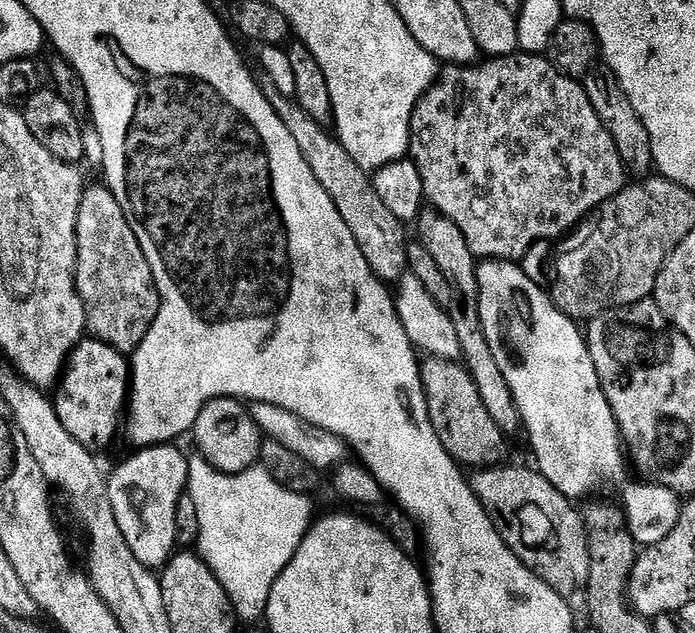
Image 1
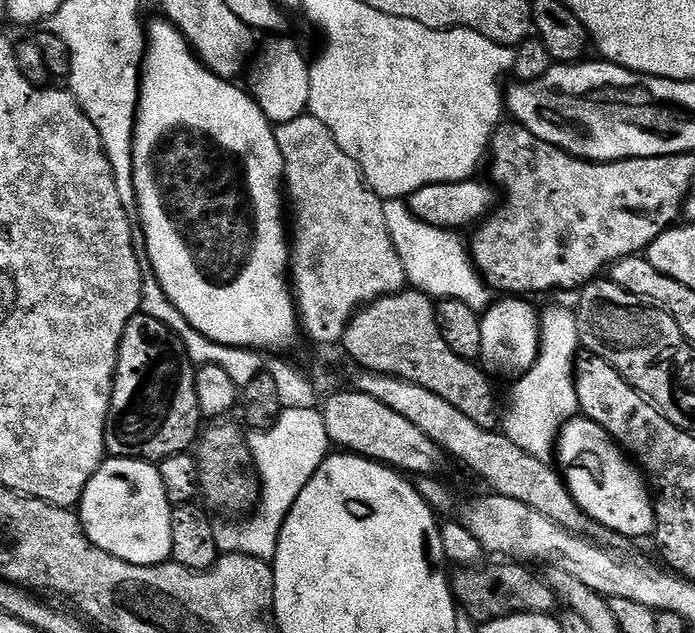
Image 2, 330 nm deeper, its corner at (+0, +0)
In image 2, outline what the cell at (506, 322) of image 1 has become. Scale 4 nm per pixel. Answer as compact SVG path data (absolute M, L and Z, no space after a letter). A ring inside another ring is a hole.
M587 418L569 420L560 429L554 456L560 459L558 468L570 494L588 517L625 538L651 537L655 533L656 505L641 469L598 422Z

